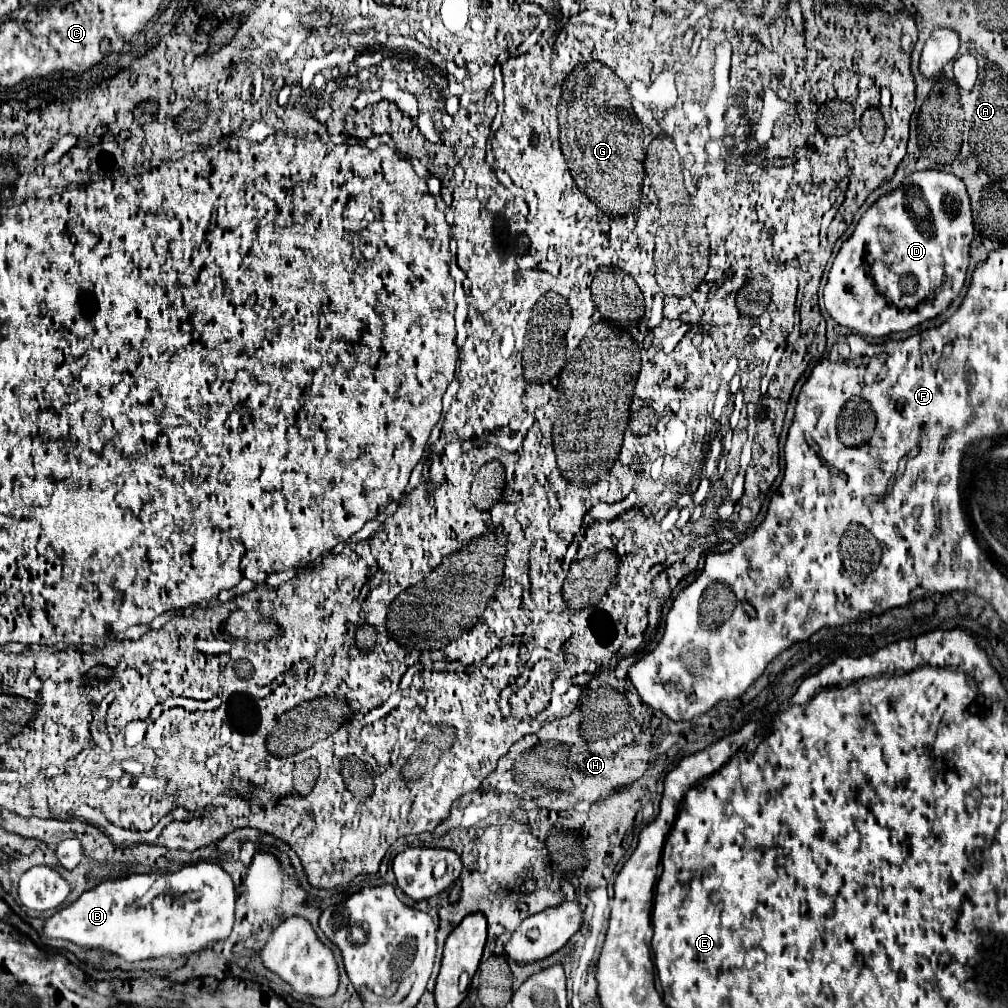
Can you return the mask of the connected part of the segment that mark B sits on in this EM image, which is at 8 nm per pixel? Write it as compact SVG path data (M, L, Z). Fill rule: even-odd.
M217 863L187 865L177 873L139 873L111 879L43 921L47 937L65 939L83 951L119 955L125 961L191 955L223 941L233 927L235 887Z

